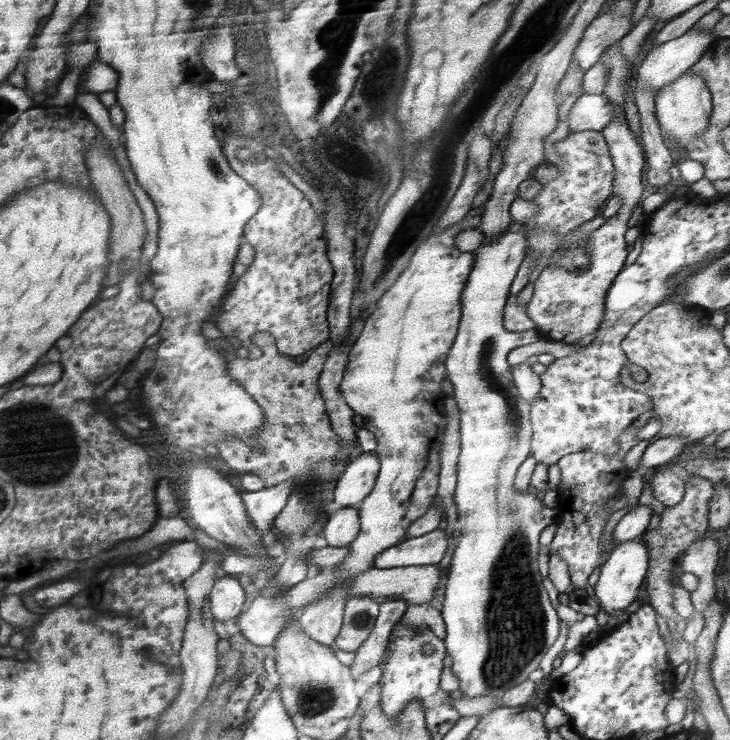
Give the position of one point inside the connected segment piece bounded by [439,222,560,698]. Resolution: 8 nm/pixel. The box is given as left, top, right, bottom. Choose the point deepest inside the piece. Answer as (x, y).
(499, 621)

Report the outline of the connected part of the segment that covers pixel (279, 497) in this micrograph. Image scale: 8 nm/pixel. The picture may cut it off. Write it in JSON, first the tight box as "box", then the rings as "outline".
{"box":[241,479,294,534],"outline":[[[288,479],[258,492],[241,491],[248,519],[258,531],[262,531],[262,534],[270,532],[276,516],[286,506],[294,488],[294,479]]]}

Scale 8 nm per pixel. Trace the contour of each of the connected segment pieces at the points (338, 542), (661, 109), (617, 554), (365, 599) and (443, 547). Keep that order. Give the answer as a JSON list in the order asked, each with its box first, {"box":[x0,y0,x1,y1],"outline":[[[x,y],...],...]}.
[{"box":[323,505,360,547],"outline":[[[348,505],[329,515],[323,528],[327,546],[348,547],[354,542],[360,531],[358,507],[359,505]]]},{"box":[656,69,712,142],"outline":[[[688,69],[673,82],[666,84],[656,94],[656,120],[664,135],[671,138],[682,139],[684,142],[699,138],[702,131],[708,127],[710,115],[712,115],[711,93],[702,75],[692,73],[692,69]]]},{"box":[594,537,650,614],"outline":[[[634,537],[624,543],[620,543],[610,553],[610,557],[602,566],[598,581],[594,586],[594,596],[598,599],[598,603],[600,603],[600,610],[602,609],[612,614],[612,611],[625,609],[636,600],[640,584],[642,584],[642,580],[647,576],[648,558],[650,558],[650,555],[648,545],[640,537]]]},{"box":[333,595,380,651],"outline":[[[368,595],[347,599],[343,623],[333,642],[335,650],[355,651],[368,638],[378,618],[380,603]]]},{"box":[373,530,448,569],"outline":[[[432,530],[426,534],[406,539],[397,545],[391,546],[380,552],[373,563],[374,568],[390,569],[396,567],[416,567],[425,565],[438,565],[446,555],[448,549],[448,538],[446,530]]]}]

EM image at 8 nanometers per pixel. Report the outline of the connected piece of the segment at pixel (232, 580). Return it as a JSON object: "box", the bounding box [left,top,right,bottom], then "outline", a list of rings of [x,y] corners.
{"box":[210,574,247,622],"outline":[[[220,574],[210,589],[210,610],[213,618],[221,622],[238,617],[247,600],[237,576],[224,577]]]}

